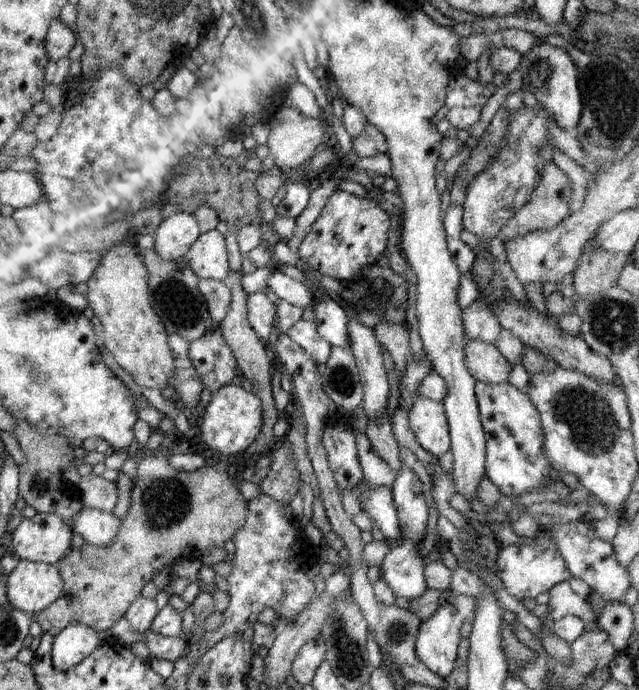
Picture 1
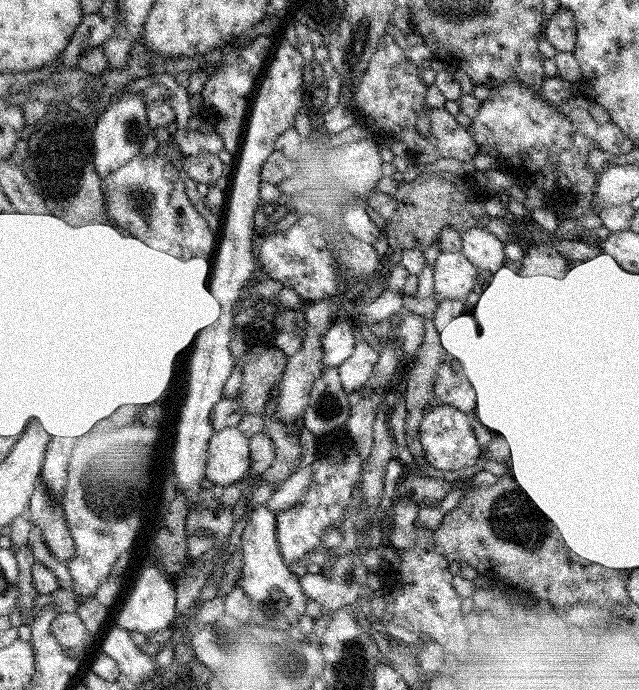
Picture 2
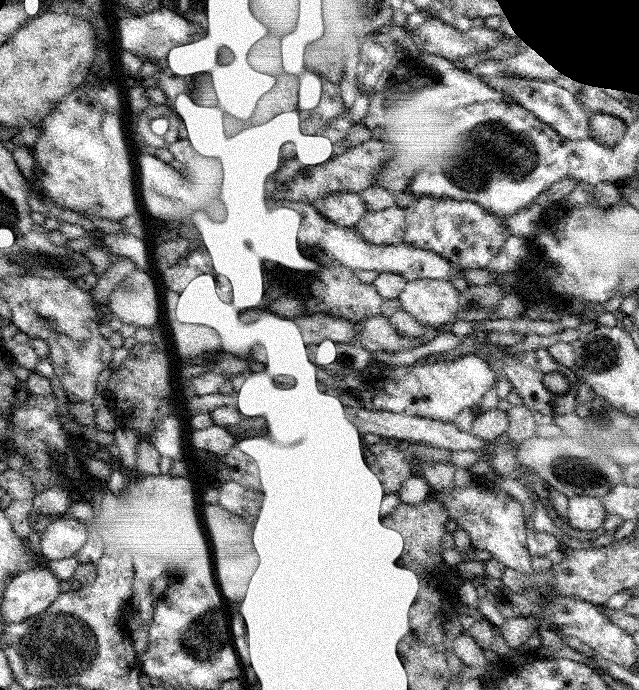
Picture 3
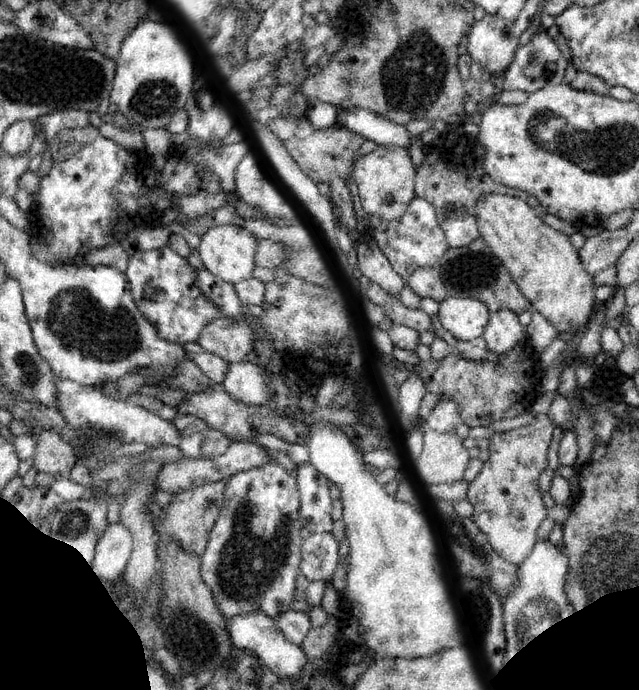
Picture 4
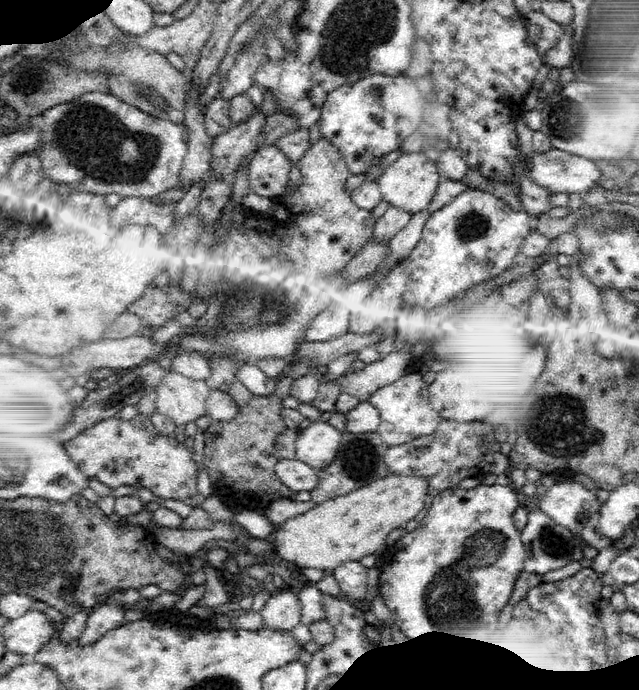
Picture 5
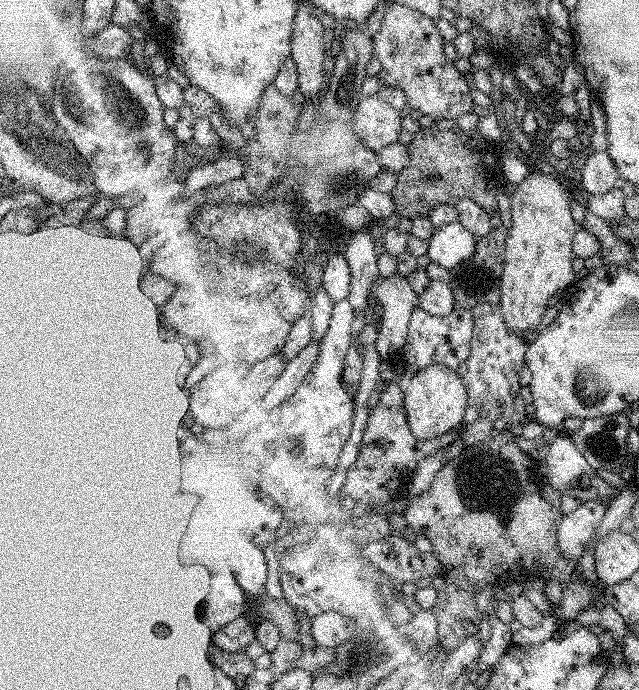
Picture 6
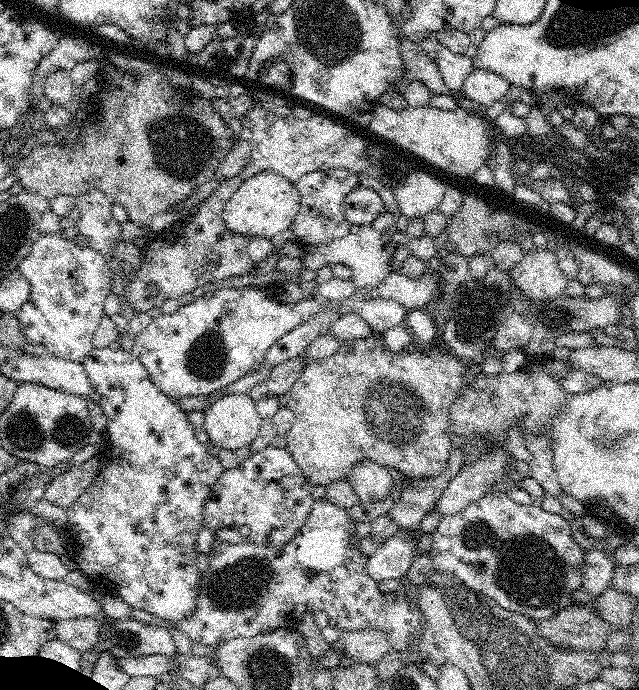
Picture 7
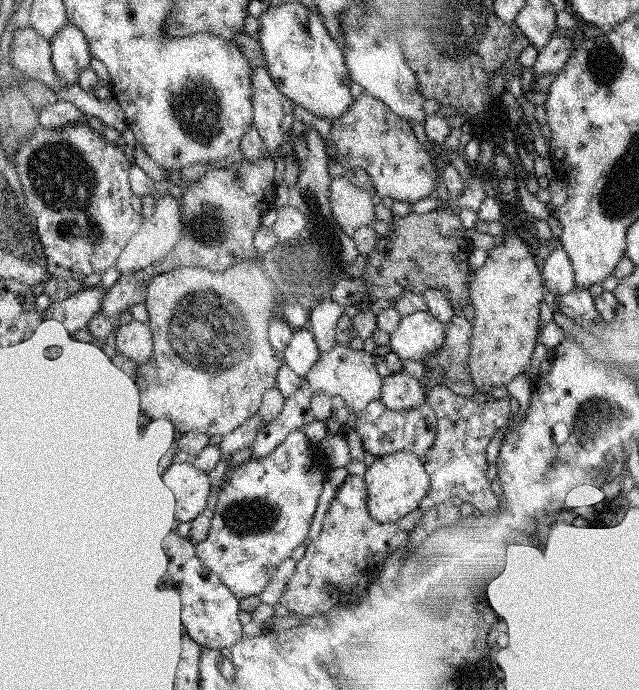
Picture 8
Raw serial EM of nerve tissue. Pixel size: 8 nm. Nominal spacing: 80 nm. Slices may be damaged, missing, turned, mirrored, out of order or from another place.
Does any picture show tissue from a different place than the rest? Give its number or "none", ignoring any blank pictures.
none

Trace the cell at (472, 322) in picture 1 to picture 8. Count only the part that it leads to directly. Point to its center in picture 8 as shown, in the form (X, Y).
(134, 341)

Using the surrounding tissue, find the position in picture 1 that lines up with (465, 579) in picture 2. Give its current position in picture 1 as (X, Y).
(223, 562)

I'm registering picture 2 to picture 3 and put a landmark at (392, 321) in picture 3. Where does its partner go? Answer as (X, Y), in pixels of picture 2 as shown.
(266, 434)

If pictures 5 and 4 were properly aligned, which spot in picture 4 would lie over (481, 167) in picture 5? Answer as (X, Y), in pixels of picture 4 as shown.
(209, 179)

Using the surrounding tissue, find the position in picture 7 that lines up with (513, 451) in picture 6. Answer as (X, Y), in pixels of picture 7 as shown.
(220, 124)

